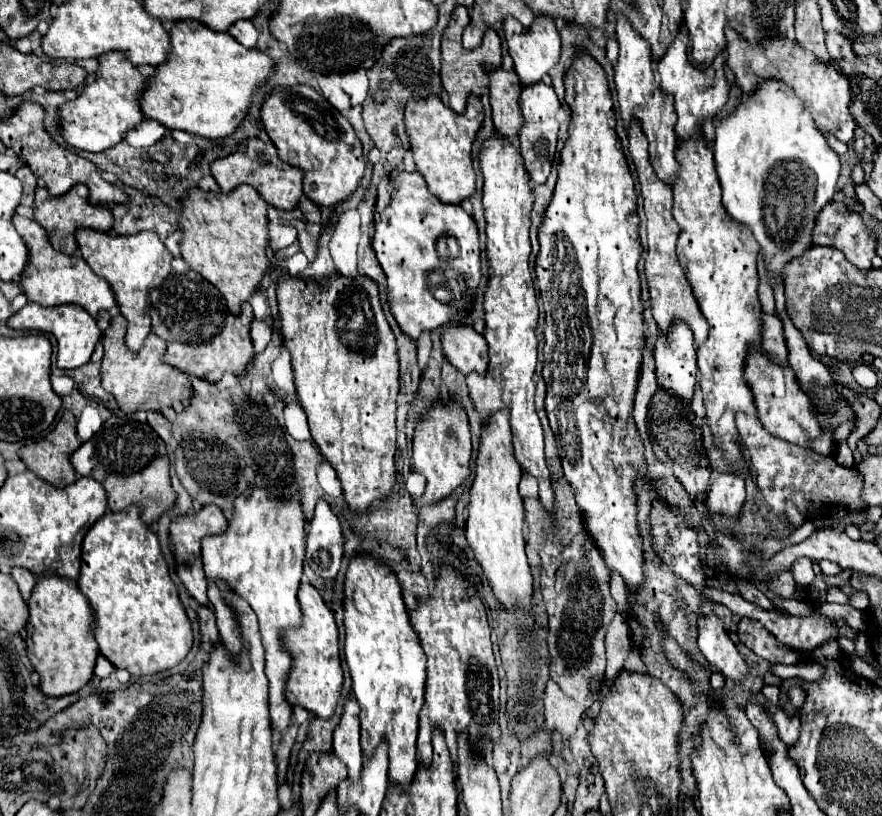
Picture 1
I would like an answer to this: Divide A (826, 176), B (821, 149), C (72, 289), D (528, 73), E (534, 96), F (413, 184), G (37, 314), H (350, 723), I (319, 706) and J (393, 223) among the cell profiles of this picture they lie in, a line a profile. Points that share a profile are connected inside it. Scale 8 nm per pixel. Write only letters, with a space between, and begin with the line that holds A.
A B
C
D
E
F J
G
H
I

